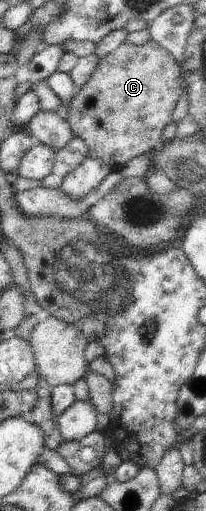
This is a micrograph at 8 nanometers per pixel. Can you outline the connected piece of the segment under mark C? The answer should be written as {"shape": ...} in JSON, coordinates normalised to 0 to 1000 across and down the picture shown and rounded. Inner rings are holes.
{"shape":[[[743,76],[689,90],[592,84],[558,100],[495,112],[437,157],[388,172],[374,190],[359,190],[335,207],[340,213],[316,219],[354,262],[417,280],[427,305],[490,309],[539,331],[563,333],[641,311],[762,292],[888,180],[879,139],[845,112]]]}

